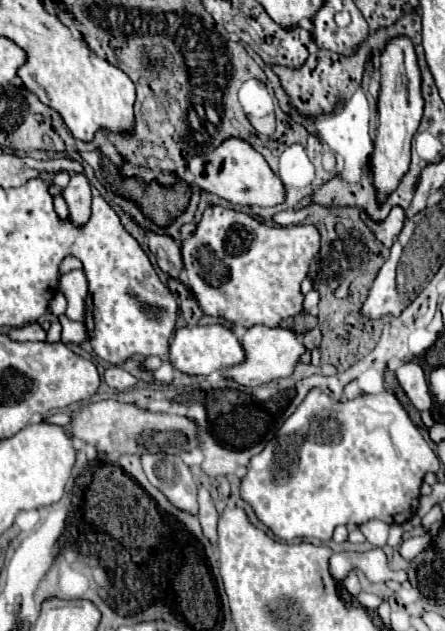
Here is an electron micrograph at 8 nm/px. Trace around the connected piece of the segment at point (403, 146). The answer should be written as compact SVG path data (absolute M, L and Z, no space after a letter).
M395 36L391 38L381 56L379 56L379 72L381 72L381 92L377 102L377 136L373 144L373 180L379 190L379 198L383 200L391 190L397 188L401 176L407 172L411 162L411 138L421 122L423 114L423 96L421 96L421 72L417 64L417 54L411 38Z

